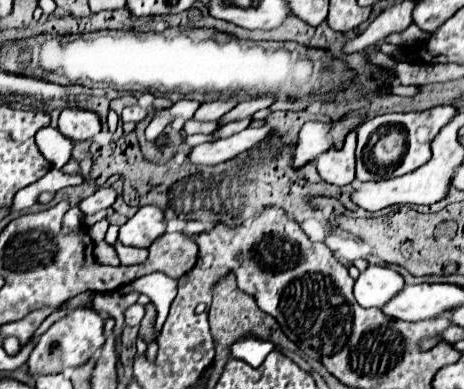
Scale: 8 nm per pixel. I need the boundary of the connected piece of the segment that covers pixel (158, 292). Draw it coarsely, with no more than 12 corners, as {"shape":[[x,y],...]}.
{"shape":[[153,272],[123,284],[119,292],[147,294],[157,306],[155,338],[147,348],[153,362],[157,338],[168,316],[177,282]]}

